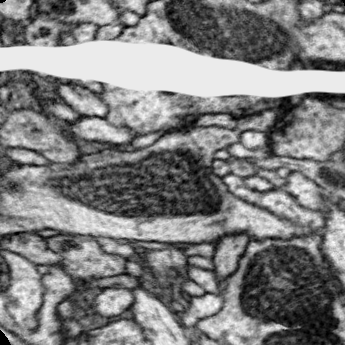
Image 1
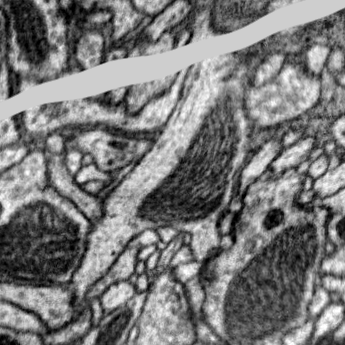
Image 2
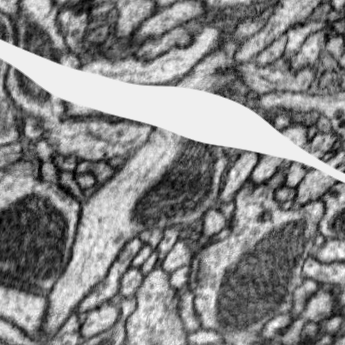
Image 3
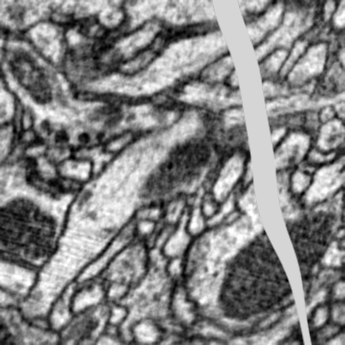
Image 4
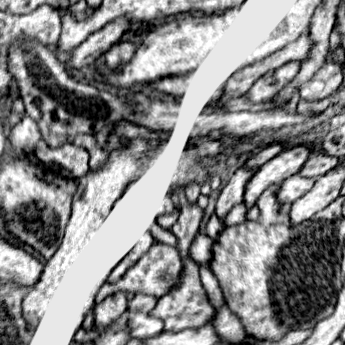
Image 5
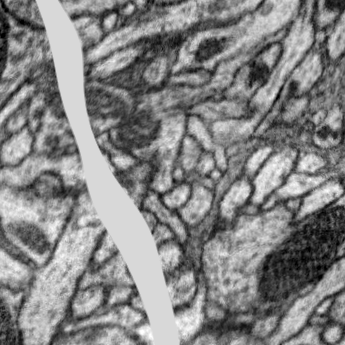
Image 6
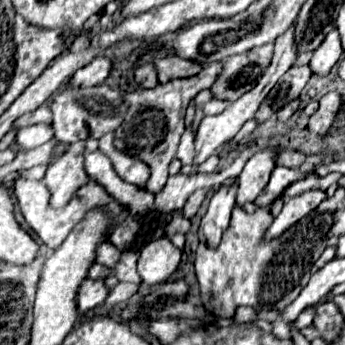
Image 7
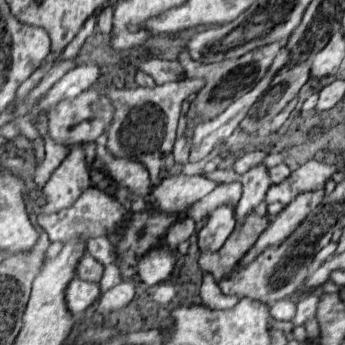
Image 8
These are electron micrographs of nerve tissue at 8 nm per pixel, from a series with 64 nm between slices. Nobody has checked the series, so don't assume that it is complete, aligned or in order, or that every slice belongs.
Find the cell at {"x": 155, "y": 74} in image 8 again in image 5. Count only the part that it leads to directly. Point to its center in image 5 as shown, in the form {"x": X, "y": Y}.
{"x": 179, "y": 87}

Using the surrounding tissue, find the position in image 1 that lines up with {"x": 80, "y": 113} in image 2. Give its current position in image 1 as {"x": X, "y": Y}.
{"x": 143, "y": 298}

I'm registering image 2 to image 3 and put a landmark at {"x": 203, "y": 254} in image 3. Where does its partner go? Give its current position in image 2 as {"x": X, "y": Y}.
{"x": 213, "y": 255}

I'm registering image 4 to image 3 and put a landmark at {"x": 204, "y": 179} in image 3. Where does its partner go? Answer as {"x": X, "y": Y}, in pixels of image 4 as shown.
{"x": 202, "y": 165}

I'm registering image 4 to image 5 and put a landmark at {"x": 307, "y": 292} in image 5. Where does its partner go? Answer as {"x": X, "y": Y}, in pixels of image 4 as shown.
{"x": 272, "y": 279}

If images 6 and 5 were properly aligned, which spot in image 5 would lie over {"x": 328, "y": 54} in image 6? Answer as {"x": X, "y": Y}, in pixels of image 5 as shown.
{"x": 344, "y": 70}

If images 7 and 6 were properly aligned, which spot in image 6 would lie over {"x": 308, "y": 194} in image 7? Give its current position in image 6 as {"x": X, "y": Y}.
{"x": 324, "y": 192}

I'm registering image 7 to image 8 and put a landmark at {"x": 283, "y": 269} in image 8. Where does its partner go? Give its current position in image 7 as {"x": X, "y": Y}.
{"x": 282, "y": 275}

